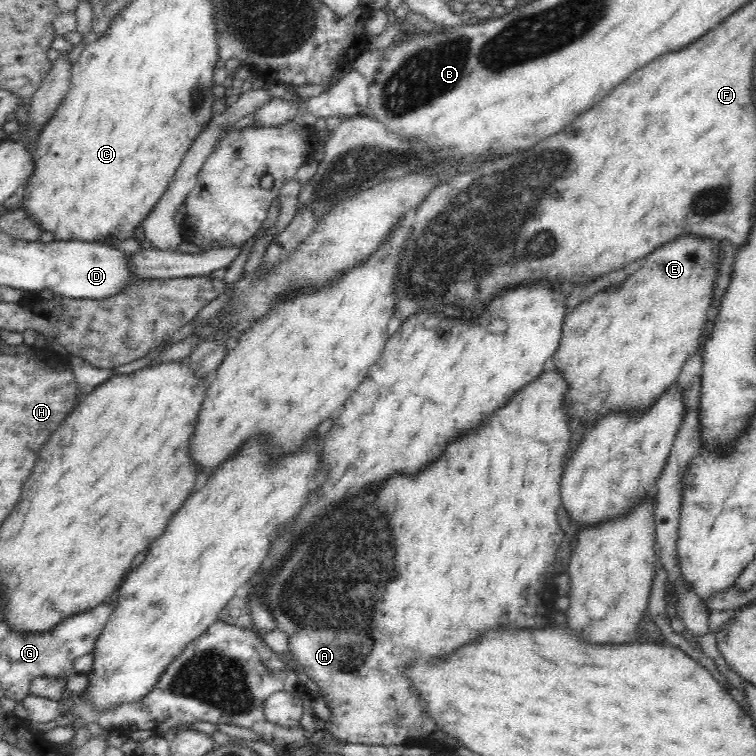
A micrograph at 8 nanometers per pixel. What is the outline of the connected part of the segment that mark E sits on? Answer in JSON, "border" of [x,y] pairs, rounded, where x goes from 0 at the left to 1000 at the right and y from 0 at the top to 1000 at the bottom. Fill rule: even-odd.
{"border":[[[902,308],[851,340],[847,354],[829,362],[819,377],[787,386],[779,396],[753,407],[743,429],[738,463],[725,483],[743,489],[741,493],[751,504],[751,540],[757,553],[771,553],[782,562],[807,542],[851,544],[896,505],[907,476],[915,468],[923,468],[933,452],[931,437],[942,413],[955,333],[952,321],[944,323],[939,313]]]}

